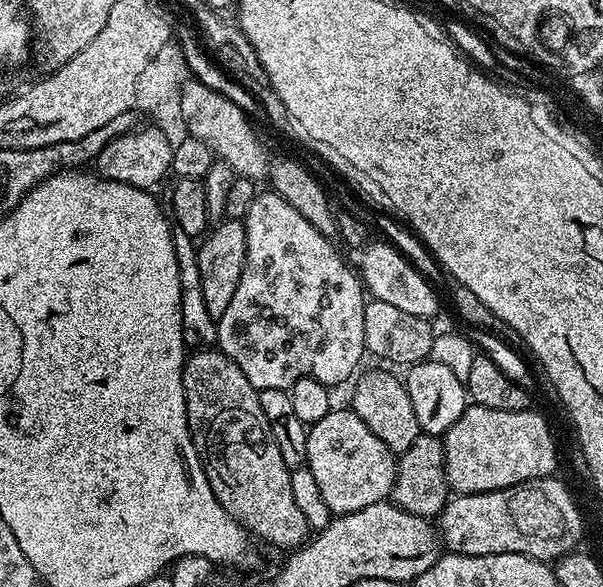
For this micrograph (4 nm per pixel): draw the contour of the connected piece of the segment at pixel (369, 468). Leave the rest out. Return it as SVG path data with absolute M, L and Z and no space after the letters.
M333 407L323 419L318 419L318 423L310 426L306 439L306 455L306 468L314 475L322 491L322 499L326 499L326 507L330 507L333 515L362 511L362 507L370 507L370 503L383 501L391 494L397 454L386 447L386 443L382 443L382 439L378 439L378 435L374 435L374 431L370 431L370 427L366 427L366 423L362 423L362 419L358 419L351 408Z

